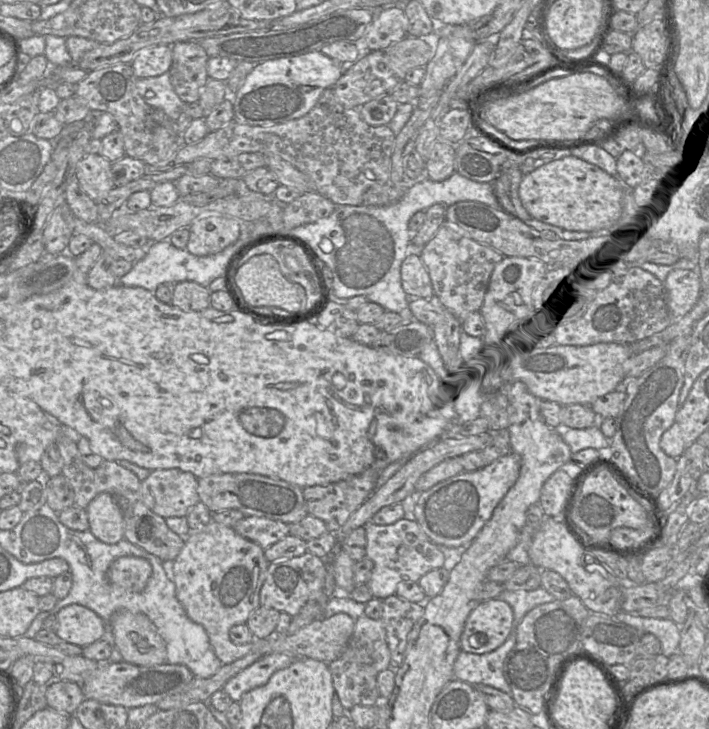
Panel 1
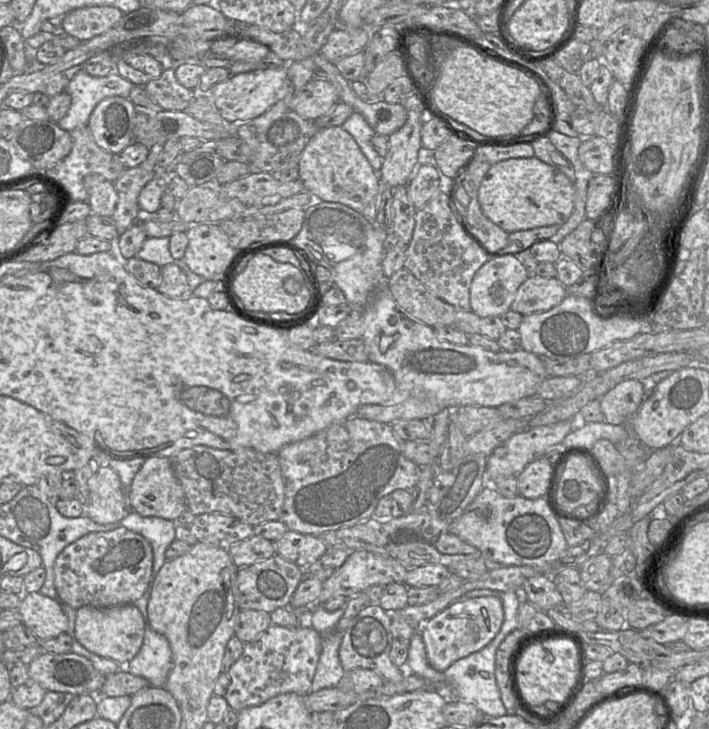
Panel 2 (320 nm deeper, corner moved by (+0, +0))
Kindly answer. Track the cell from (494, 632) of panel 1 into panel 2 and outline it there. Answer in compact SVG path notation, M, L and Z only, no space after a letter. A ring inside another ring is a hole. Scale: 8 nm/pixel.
M495 596L459 599L426 621L419 630L429 664L444 671L457 660L477 652L498 634L504 621L502 601Z

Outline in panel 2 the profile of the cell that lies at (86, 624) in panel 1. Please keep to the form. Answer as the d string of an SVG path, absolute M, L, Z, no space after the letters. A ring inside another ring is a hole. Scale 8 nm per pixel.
M40 592L22 594L18 611L22 616L22 623L39 641L55 638L68 629L68 618L61 603Z

